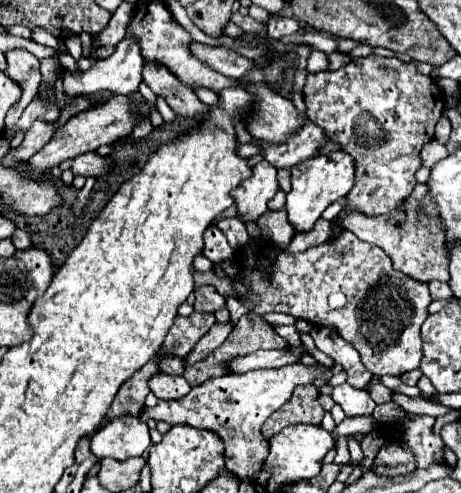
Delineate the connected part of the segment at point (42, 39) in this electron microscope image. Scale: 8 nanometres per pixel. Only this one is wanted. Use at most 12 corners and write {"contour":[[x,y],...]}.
{"contour":[[33,30],[33,40],[59,48],[59,40],[43,30]]}

